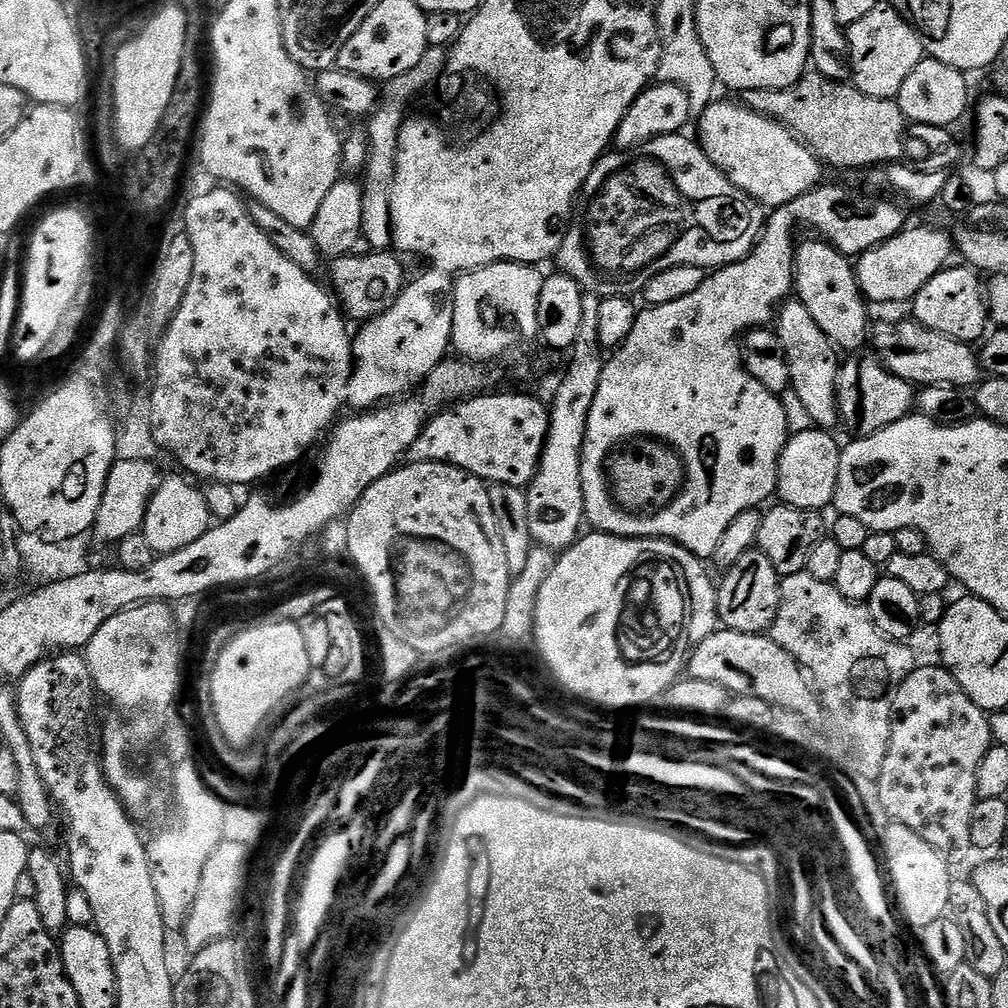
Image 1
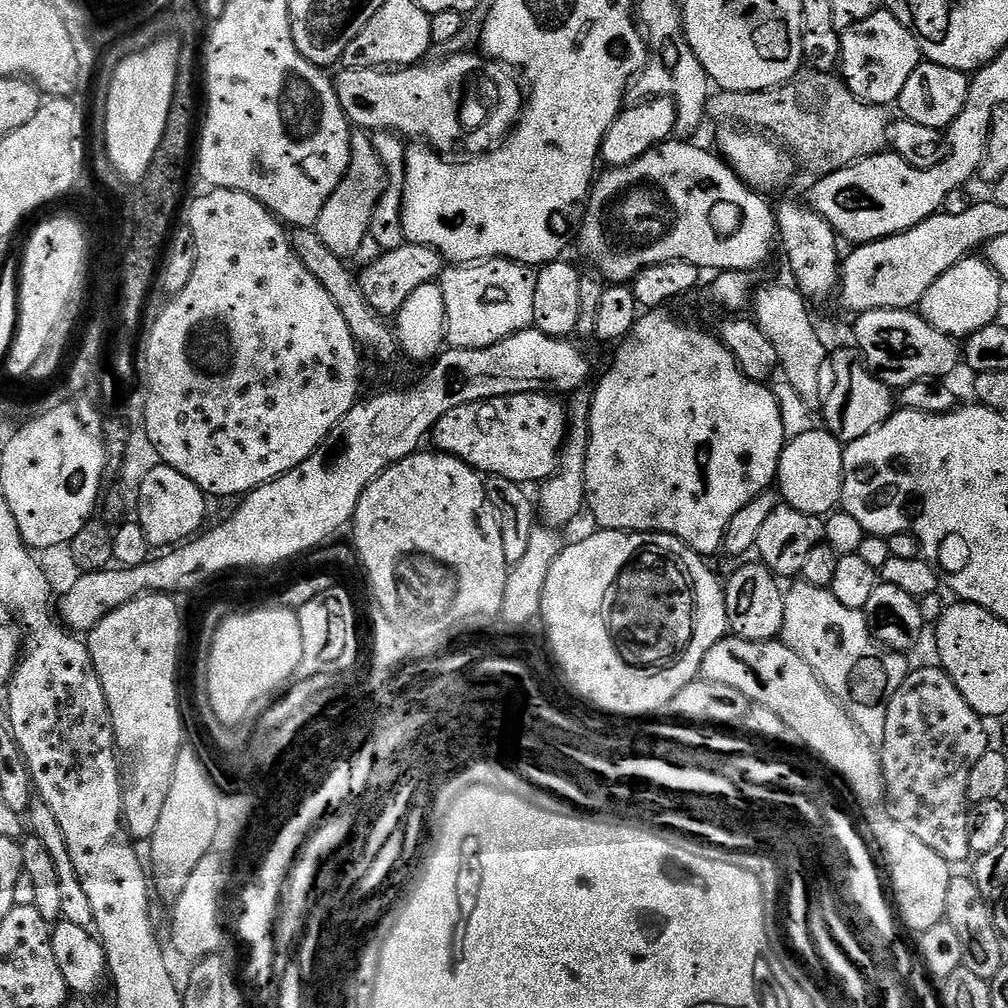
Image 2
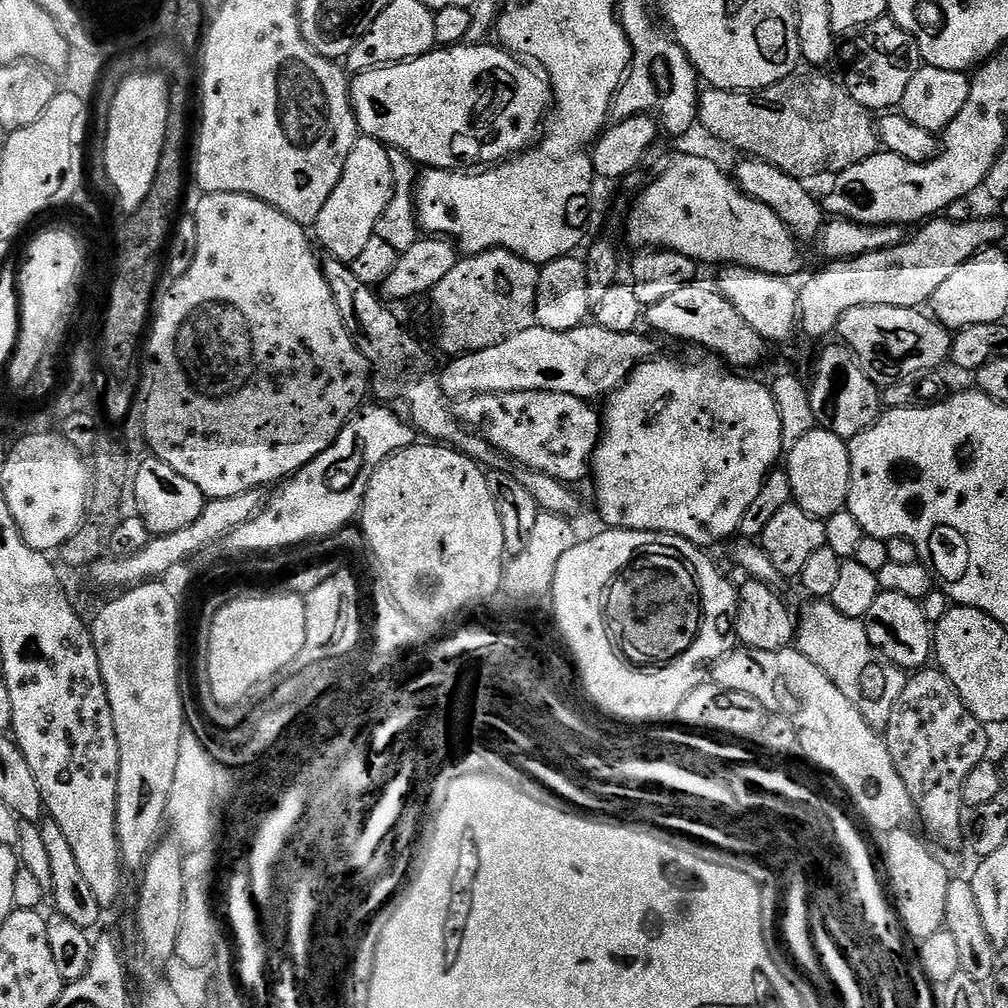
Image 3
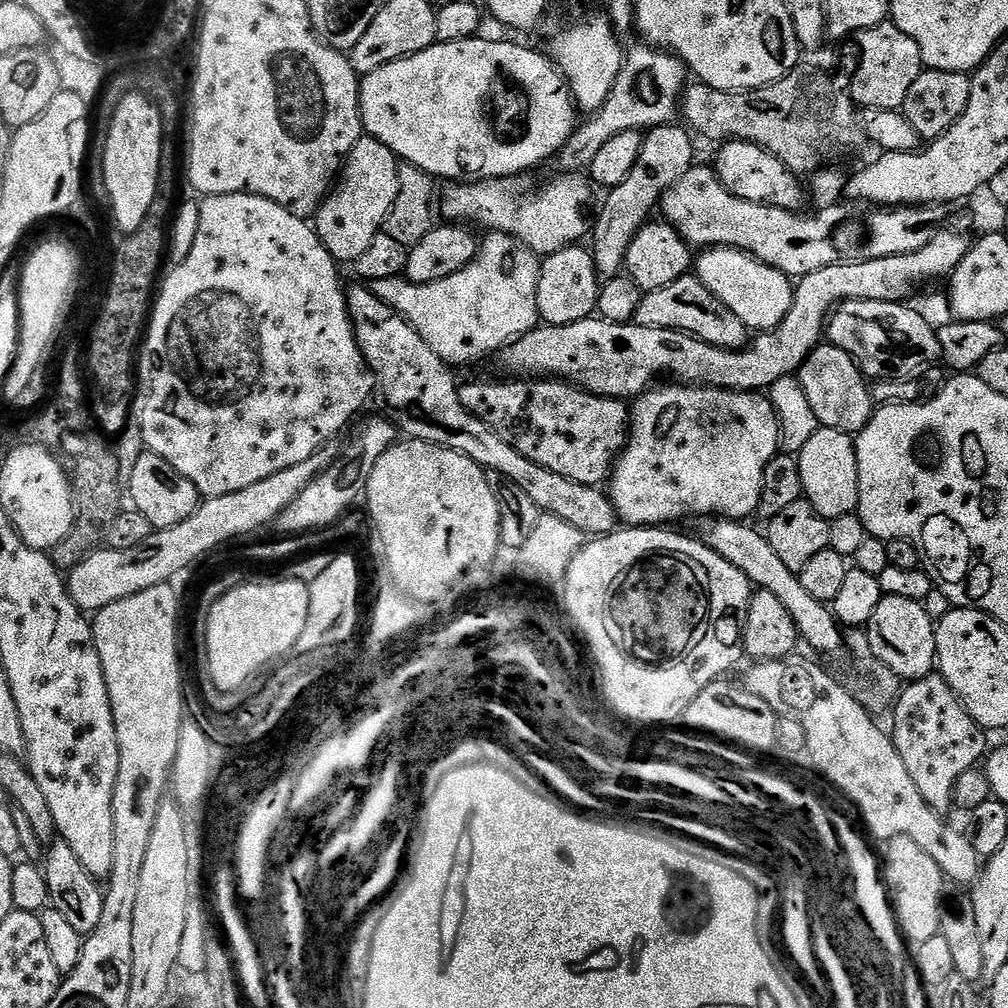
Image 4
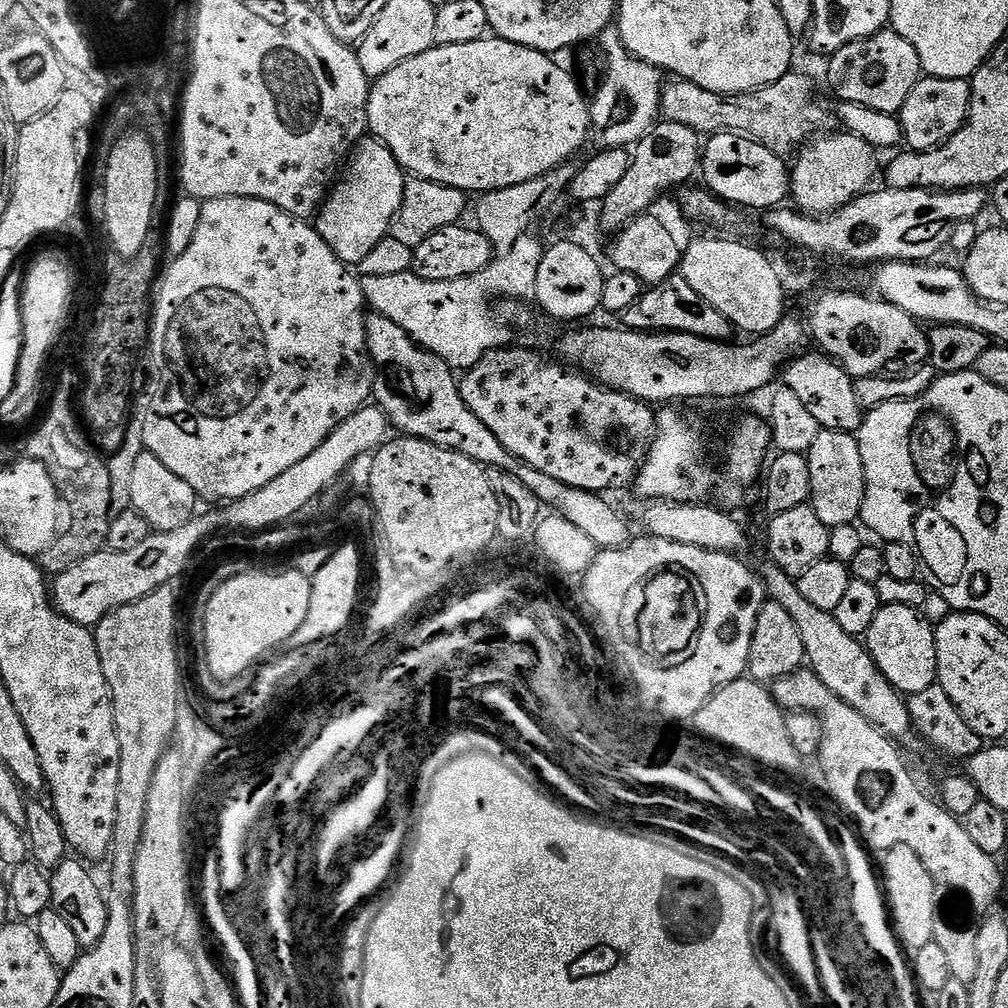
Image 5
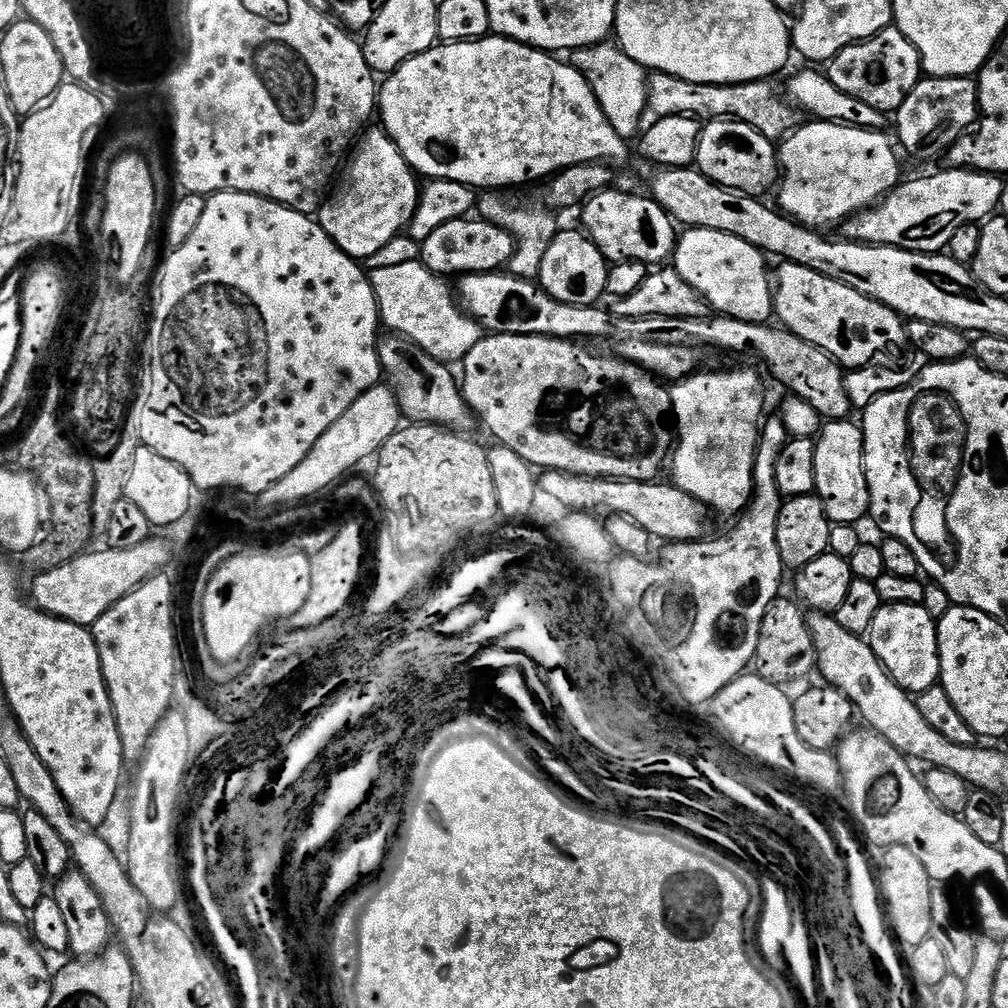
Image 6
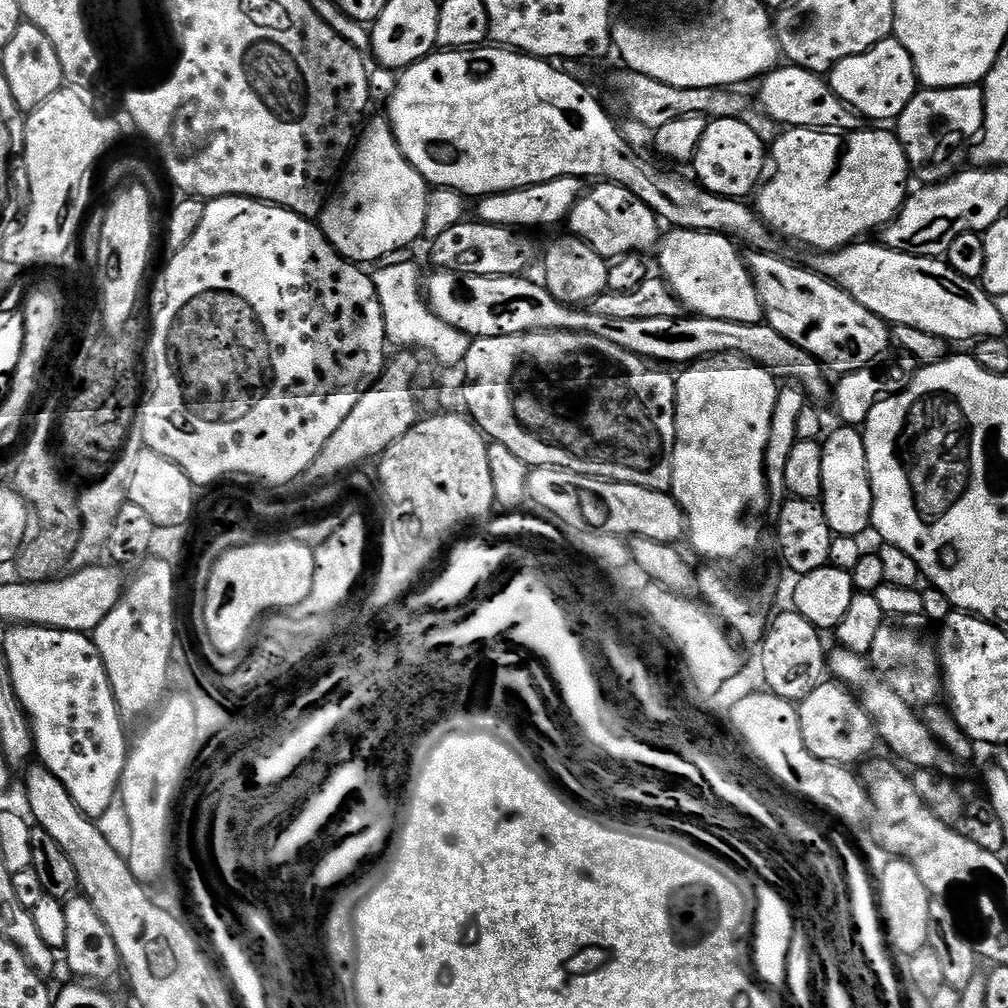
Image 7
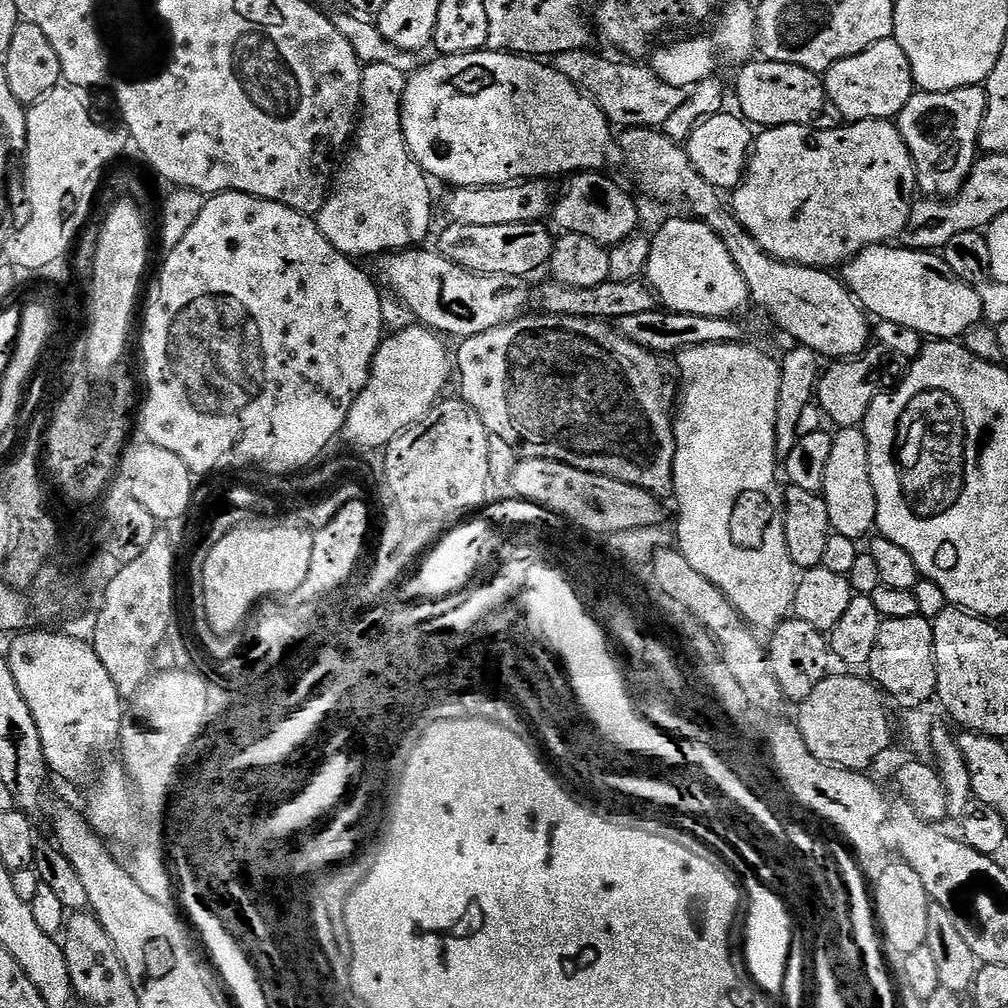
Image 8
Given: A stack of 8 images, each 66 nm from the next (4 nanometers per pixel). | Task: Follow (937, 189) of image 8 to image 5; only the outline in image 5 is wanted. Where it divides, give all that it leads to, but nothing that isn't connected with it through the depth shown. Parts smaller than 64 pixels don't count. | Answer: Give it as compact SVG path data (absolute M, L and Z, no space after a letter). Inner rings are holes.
M925 75L914 86L914 90L910 90L910 98L906 98L902 110L898 113L904 131L904 144L913 152L931 152L934 148L941 148L951 136L958 134L958 130L968 121L968 107L971 101L972 86L968 80Z

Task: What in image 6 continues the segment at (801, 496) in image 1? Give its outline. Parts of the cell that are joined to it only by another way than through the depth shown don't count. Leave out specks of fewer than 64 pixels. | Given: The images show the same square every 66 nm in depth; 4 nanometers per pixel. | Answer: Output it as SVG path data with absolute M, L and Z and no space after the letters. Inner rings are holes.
M851 419L827 421L815 441L815 495L819 496L822 506L826 506L828 519L836 526L859 525L859 520L863 516L865 519L870 512L870 490L864 465L864 430L859 423L852 423Z

